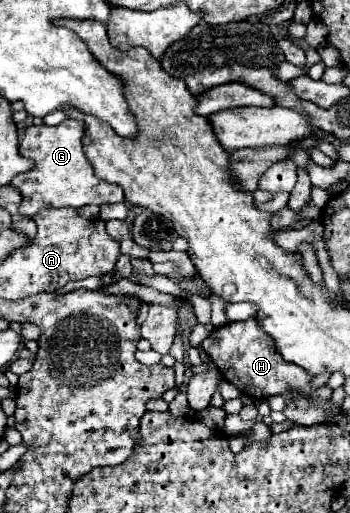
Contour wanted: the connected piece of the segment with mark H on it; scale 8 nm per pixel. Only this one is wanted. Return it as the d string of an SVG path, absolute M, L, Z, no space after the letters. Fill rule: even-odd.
M246 320L246 322L228 322L220 328L216 328L204 342L202 342L202 350L212 358L212 362L218 366L218 370L224 374L224 378L234 384L236 388L240 388L242 394L248 394L252 398L258 400L266 400L274 394L284 396L286 400L286 418L294 424L316 424L316 422L324 422L326 412L320 408L312 408L312 410L296 410L290 402L292 402L292 394L290 390L298 390L306 396L312 396L314 400L318 400L320 404L324 404L330 396L332 390L330 386L322 386L322 388L312 388L312 378L302 366L290 364L282 358L282 354L276 350L274 340L264 332L264 328L254 320Z

